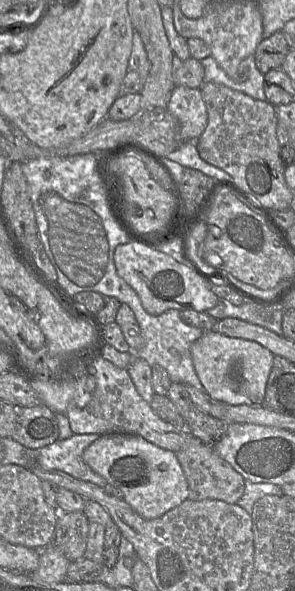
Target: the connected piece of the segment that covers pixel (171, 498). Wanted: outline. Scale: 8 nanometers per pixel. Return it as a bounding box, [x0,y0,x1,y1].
[83,434,189,519]

